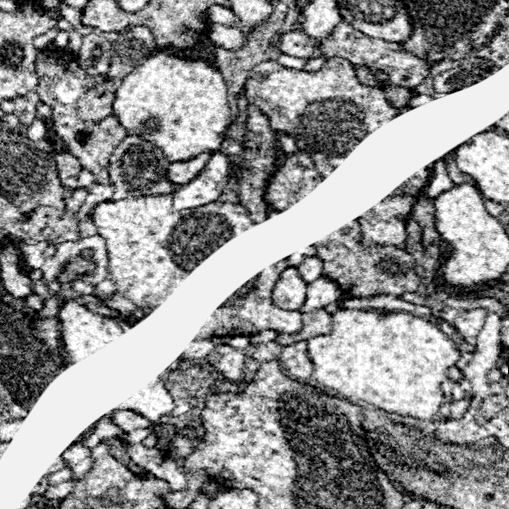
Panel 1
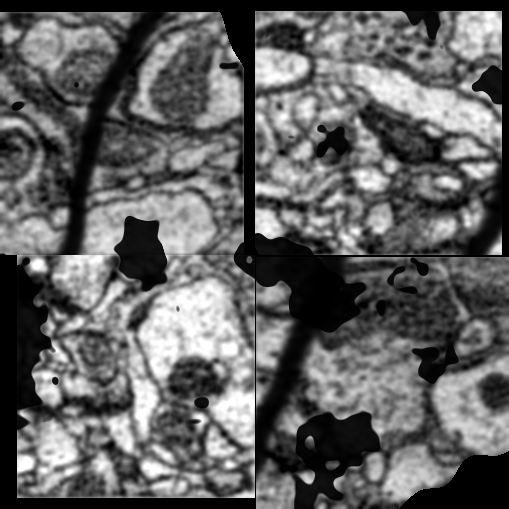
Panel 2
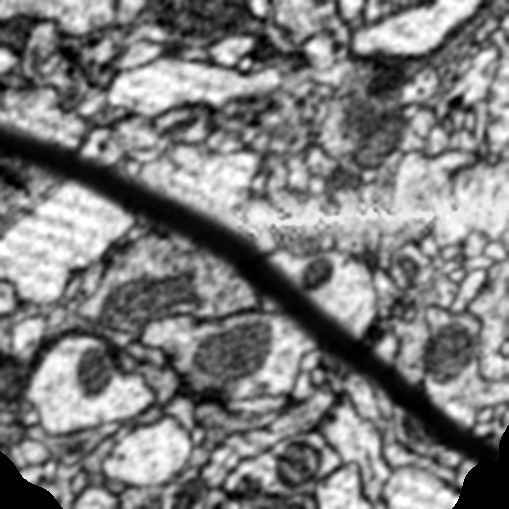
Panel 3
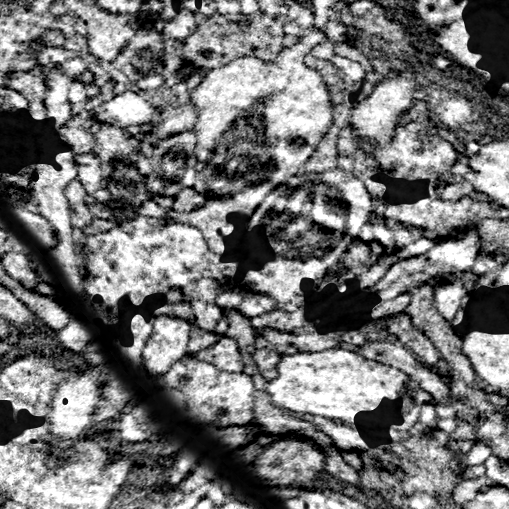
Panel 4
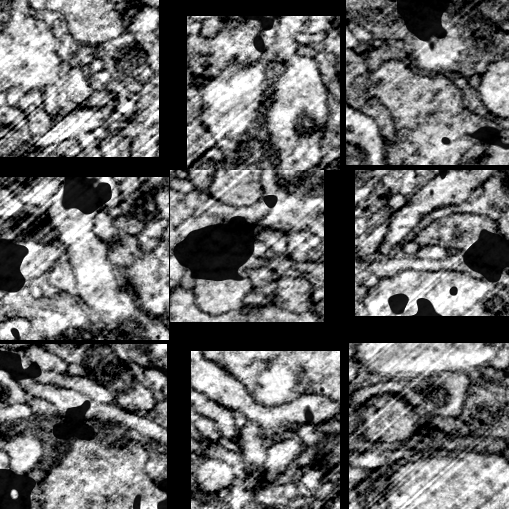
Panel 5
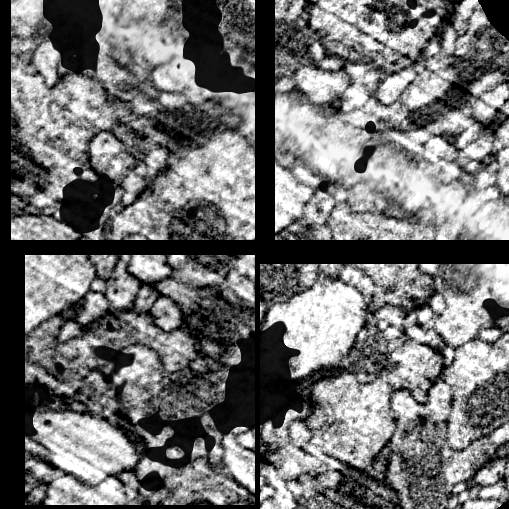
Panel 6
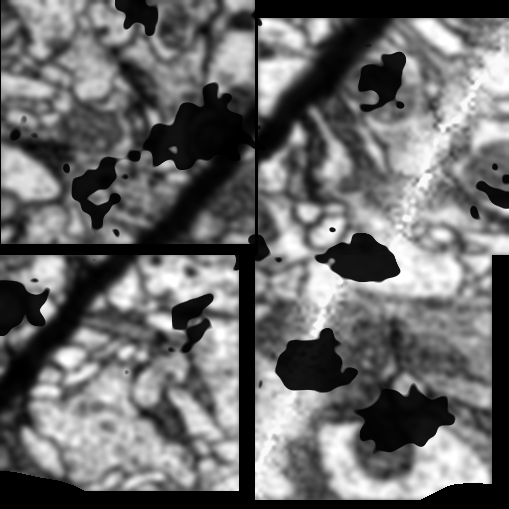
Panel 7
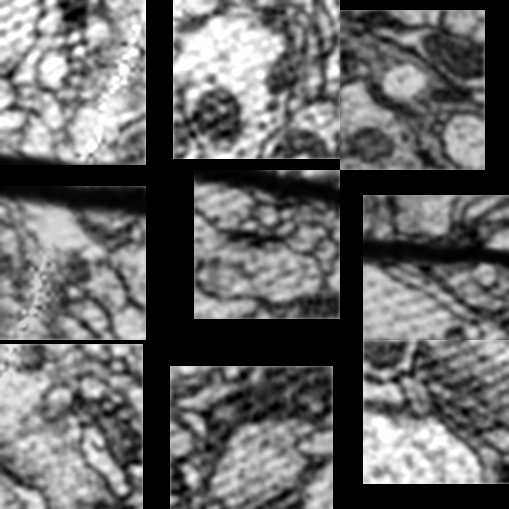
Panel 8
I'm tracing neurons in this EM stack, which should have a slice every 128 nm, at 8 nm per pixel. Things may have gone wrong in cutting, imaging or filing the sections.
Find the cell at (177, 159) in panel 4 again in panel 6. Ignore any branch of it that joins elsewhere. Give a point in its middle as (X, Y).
(283, 274)

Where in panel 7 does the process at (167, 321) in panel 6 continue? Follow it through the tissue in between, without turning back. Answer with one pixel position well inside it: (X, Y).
(308, 213)

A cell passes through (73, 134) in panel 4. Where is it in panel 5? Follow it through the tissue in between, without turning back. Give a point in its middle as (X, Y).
(67, 148)

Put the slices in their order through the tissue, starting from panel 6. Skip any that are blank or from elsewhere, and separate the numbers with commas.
6, 1, 3, 7, 2, 8, 5, 4

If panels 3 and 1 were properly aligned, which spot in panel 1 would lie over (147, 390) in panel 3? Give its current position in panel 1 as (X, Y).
(450, 210)

